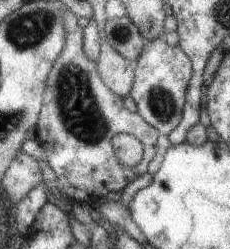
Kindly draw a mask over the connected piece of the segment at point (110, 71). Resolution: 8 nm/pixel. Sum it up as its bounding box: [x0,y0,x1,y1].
[96,32,135,98]

